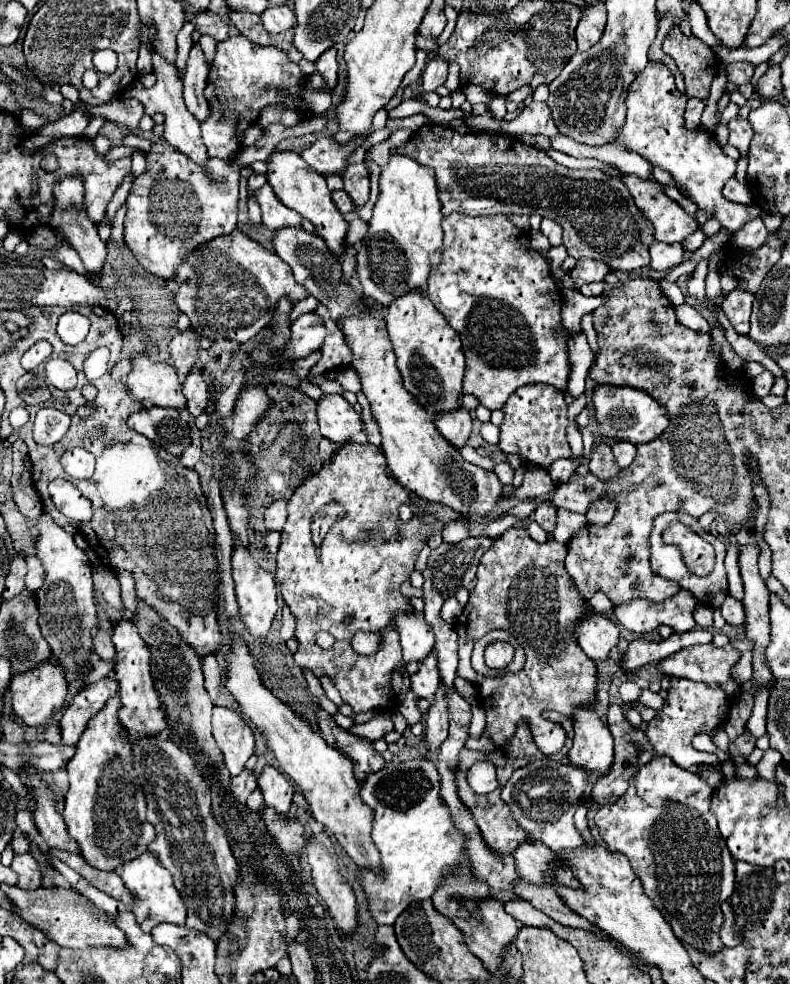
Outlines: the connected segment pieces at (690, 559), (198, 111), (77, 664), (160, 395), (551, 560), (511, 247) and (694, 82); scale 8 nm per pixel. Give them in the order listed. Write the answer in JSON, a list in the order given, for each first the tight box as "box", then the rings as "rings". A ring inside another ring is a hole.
[{"box":[664,521,714,575],"rings":[[[674,521],[664,531],[664,541],[682,551],[686,567],[696,575],[708,575],[714,567],[714,547],[698,537],[690,527]]]},{"box":[182,43,208,121],"rings":[[[192,43],[192,49],[186,61],[186,71],[182,75],[184,101],[188,105],[188,111],[196,115],[200,121],[208,117],[208,101],[202,97],[206,79],[208,79],[208,61],[204,57],[202,47],[198,43]]]},{"box":[36,513,98,673],"rings":[[[48,513],[36,523],[38,539],[36,539],[36,557],[42,561],[46,571],[44,585],[36,593],[38,601],[38,623],[48,641],[52,655],[60,661],[64,671],[80,673],[86,665],[86,657],[92,651],[92,635],[90,629],[98,625],[94,589],[92,589],[92,567],[88,555],[76,547],[74,535],[66,533]]]},{"box":[126,353,188,411],"rings":[[[140,353],[132,357],[132,363],[134,365],[126,385],[140,403],[152,407],[170,407],[176,411],[188,407],[176,369],[172,369],[172,365],[154,363]]]},{"box":[454,527,596,747],"rings":[[[522,527],[508,529],[484,553],[478,565],[476,585],[454,625],[458,633],[458,655],[462,653],[460,657],[464,657],[464,679],[478,689],[480,705],[486,711],[484,733],[498,747],[514,737],[518,719],[542,717],[542,711],[546,709],[574,719],[576,709],[590,709],[596,701],[596,663],[584,655],[574,637],[576,625],[592,615],[594,609],[576,589],[574,579],[566,573],[564,557],[566,545],[554,539],[536,543]],[[514,603],[528,603],[528,611],[514,611]],[[492,629],[512,629],[516,641],[524,645],[526,665],[520,673],[502,677],[474,673],[470,665],[474,641]]]},{"box":[428,213,572,409],"rings":[[[452,213],[442,219],[442,261],[428,275],[428,297],[460,335],[466,355],[462,395],[474,395],[486,409],[502,409],[508,397],[522,385],[548,383],[566,391],[572,365],[568,361],[568,331],[562,325],[562,293],[552,279],[546,257],[532,249],[530,237],[514,227],[506,215],[470,217]]]},{"box":[662,27,718,99],"rings":[[[680,27],[670,31],[662,49],[676,61],[678,71],[684,75],[688,97],[706,99],[710,83],[718,73],[718,57],[714,51],[696,37],[686,39]]]}]

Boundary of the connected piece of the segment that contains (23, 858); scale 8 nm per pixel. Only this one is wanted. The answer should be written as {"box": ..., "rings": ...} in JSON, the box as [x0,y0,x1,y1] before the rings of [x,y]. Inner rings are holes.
{"box":[12,853,42,889],"rings":[[[30,853],[24,855],[14,855],[12,869],[18,873],[18,887],[20,889],[38,889],[42,885],[42,873],[40,865]]]}

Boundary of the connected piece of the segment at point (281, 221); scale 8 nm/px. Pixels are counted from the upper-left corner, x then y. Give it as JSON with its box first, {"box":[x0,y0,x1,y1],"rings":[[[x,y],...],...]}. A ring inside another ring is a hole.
{"box":[248,185,302,231],"rings":[[[264,185],[258,191],[248,193],[248,199],[256,199],[258,201],[260,209],[262,209],[262,223],[264,223],[264,227],[268,227],[272,231],[274,229],[282,229],[282,227],[290,227],[290,225],[298,227],[300,221],[302,221],[302,217],[296,211],[288,209],[276,197],[276,193],[272,191],[270,185]]]}

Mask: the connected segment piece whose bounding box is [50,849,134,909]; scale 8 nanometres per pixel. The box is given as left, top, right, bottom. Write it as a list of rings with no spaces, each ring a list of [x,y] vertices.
[[[50,849],[52,855],[56,855],[58,859],[62,859],[68,867],[72,867],[74,871],[78,871],[90,885],[98,887],[100,891],[104,891],[106,895],[122,901],[128,909],[132,909],[134,905],[134,897],[132,893],[126,889],[124,881],[120,879],[120,875],[114,875],[114,871],[100,871],[100,869],[94,869],[90,867],[80,855],[72,855],[72,853],[64,853],[64,851],[58,851],[58,849]]]

